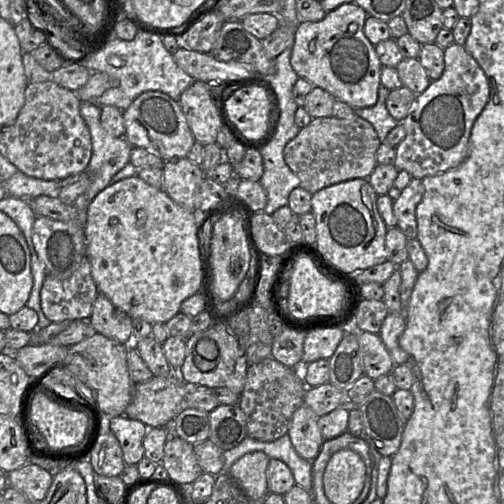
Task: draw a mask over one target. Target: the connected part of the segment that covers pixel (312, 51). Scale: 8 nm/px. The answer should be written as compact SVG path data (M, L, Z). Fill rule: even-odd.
M355 2L342 4L317 22L301 22L296 29L291 65L298 77L330 93L353 109L376 104L382 64L364 33L367 12Z

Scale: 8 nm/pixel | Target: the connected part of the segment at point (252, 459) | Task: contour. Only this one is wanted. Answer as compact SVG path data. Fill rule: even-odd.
M261 451L249 452L232 464L228 474L249 498L265 499L270 493L267 481L269 460Z

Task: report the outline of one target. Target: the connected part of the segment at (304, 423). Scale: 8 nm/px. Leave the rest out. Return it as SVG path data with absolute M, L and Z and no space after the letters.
M305 404L293 414L288 435L302 458L310 461L310 465L318 457L324 437L318 427L318 416Z

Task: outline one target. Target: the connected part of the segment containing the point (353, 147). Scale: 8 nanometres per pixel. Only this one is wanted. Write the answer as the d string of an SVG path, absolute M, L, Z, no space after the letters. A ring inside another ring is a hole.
M355 111L352 117L335 118L333 116L312 118L310 123L301 128L298 134L290 140L283 150L283 157L289 168L300 180L300 187L310 194L322 188L355 178L368 179L378 165L376 151L381 142L377 132L365 119L359 117Z

